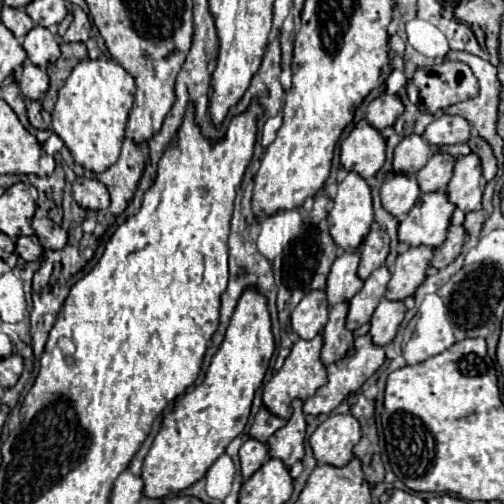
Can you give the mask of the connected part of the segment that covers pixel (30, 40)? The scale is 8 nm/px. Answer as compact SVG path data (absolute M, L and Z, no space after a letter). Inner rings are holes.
M35 26L33 30L27 32L27 36L23 40L23 48L25 48L29 60L35 66L39 66L41 70L47 70L47 66L53 64L61 56L57 38L43 26Z

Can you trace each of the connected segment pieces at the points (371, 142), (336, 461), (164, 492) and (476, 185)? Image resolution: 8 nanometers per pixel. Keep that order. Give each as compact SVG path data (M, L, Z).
M361 124L341 142L341 164L345 170L357 170L365 180L375 176L385 162L385 138L371 124Z
M335 414L317 426L309 438L319 464L345 466L353 458L353 446L361 438L361 426L351 414Z
M247 286L237 302L237 308L235 308L233 318L229 322L225 340L221 342L219 350L211 358L205 380L199 386L185 392L181 398L177 398L175 408L169 414L165 414L165 418L161 422L161 430L157 432L151 450L143 460L141 478L145 482L145 488L143 488L145 496L165 498L169 494L175 494L179 490L189 488L193 482L197 482L199 478L205 476L205 472L211 468L211 464L225 452L227 444L243 432L247 418L249 418L255 388L259 388L263 382L263 376L267 372L267 364L271 360L273 350L275 350L275 344L273 344L267 298L257 288Z
M471 152L467 156L457 158L453 178L447 186L447 194L449 200L463 212L481 210L481 196L483 196L481 176L483 176L481 160L477 158L477 154Z

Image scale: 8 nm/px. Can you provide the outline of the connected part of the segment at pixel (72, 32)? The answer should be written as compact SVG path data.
M73 4L73 8L71 8L71 12L73 12L75 18L73 18L69 30L65 32L63 40L65 40L65 42L87 42L87 40L89 40L89 34L91 34L89 16L87 16L79 6L75 6L75 4Z

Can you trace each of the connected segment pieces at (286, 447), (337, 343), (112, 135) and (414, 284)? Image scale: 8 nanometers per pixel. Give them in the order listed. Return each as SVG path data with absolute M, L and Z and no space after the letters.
M293 400L293 416L287 420L283 428L279 428L269 440L269 454L285 462L285 466L293 466L297 460L303 458L305 450L305 414L303 414L303 400Z
M341 302L329 308L329 322L323 328L323 350L321 360L325 366L345 356L345 352L353 346L353 334L345 328L349 304Z
M101 56L97 60L81 60L65 86L59 90L59 98L51 112L53 132L71 150L71 156L83 168L99 174L113 166L121 154L125 140L125 124L135 100L135 80L113 58Z
M417 246L399 254L385 292L387 300L405 300L407 296L415 294L427 276L427 266L433 258L431 250L433 248L429 246Z

